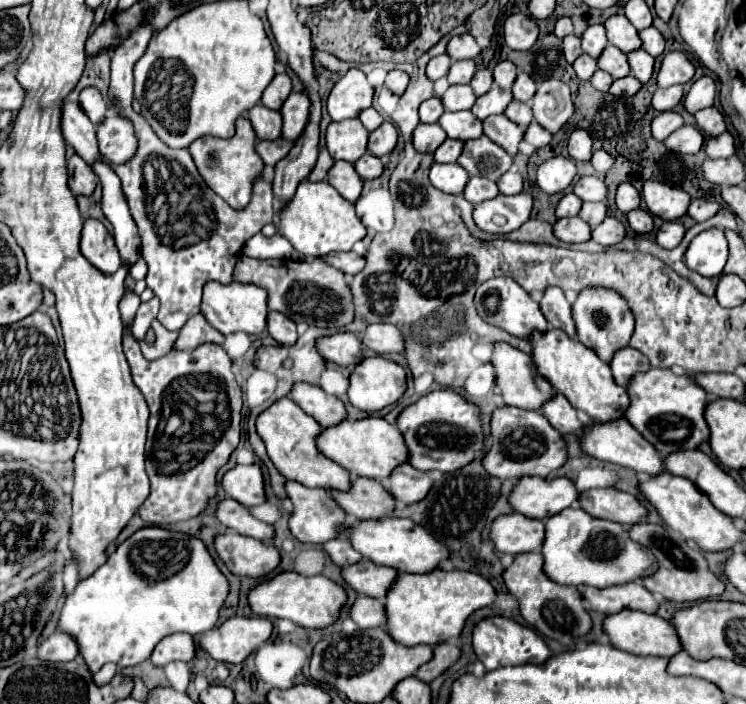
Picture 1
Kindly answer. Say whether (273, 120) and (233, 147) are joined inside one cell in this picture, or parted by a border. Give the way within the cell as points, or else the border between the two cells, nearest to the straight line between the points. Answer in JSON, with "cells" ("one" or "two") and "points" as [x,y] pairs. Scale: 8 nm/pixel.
{"cells":"two","points":[[246,114],[247,117],[250,119],[252,126],[254,127],[258,140]]}

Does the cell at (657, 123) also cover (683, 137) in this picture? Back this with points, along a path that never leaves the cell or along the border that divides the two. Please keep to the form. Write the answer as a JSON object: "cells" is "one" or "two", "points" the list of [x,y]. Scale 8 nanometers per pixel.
{"cells":"two","points":[[663,141],[666,141],[666,138],[672,132],[685,125]]}

